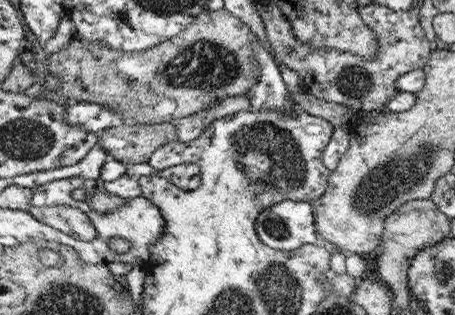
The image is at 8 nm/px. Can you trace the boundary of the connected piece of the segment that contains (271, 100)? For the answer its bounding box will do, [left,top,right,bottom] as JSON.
[246,35,293,109]

